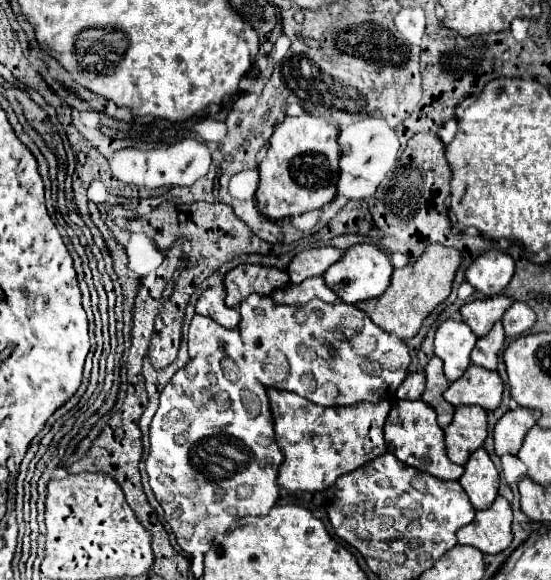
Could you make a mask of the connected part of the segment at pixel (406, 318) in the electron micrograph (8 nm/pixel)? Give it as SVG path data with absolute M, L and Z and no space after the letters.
M431 243L431 245L427 245L423 255L415 263L393 271L391 283L379 299L361 301L361 303L357 303L357 307L363 309L373 319L373 323L379 325L381 329L385 329L387 333L395 333L403 341L411 339L417 335L423 319L439 303L443 303L449 297L451 283L453 283L457 267L459 267L459 261L461 261L461 253L457 249L445 247L441 243Z

